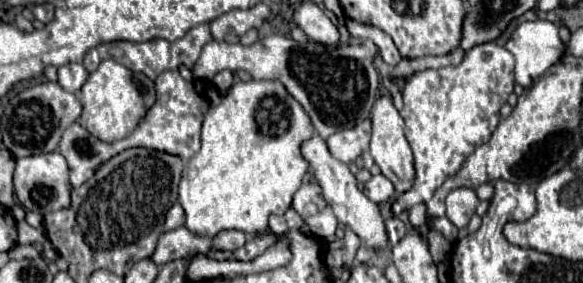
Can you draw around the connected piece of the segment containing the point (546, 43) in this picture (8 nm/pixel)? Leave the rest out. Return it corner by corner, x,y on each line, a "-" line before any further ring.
548,20
520,24
506,48
516,58
516,82
520,86
528,86
528,80
536,78
536,70
548,70
564,54
558,28

